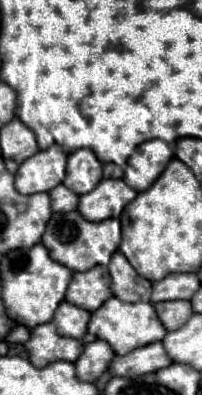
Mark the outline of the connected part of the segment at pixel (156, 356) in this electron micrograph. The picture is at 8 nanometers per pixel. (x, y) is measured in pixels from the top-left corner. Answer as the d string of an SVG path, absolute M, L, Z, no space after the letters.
M150 343L130 351L128 355L116 355L110 365L110 373L116 377L138 377L164 369L170 363L172 361L166 355L162 343Z

